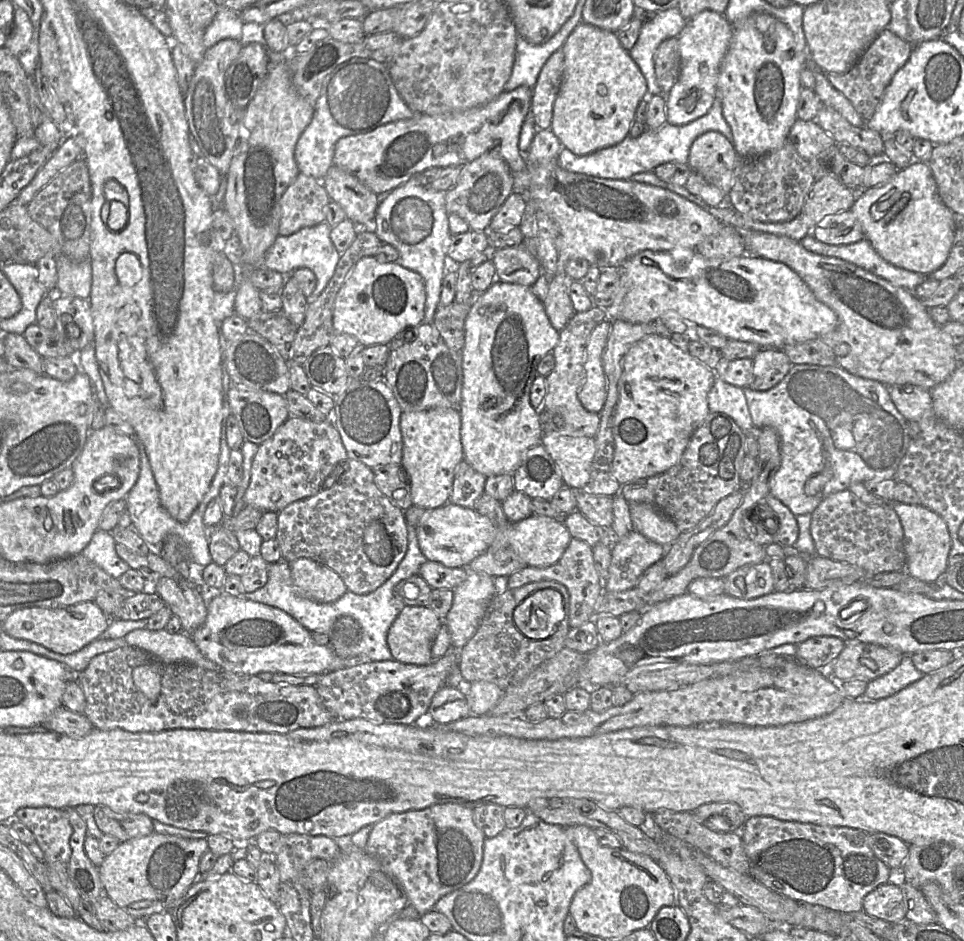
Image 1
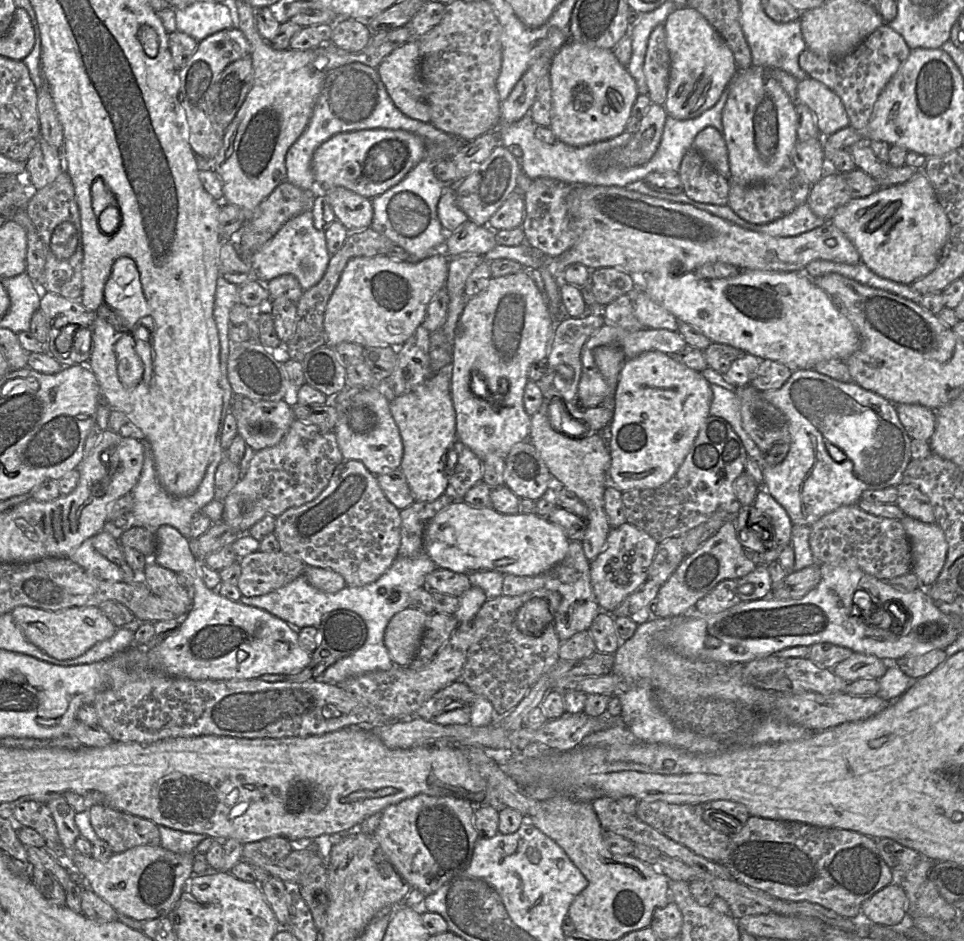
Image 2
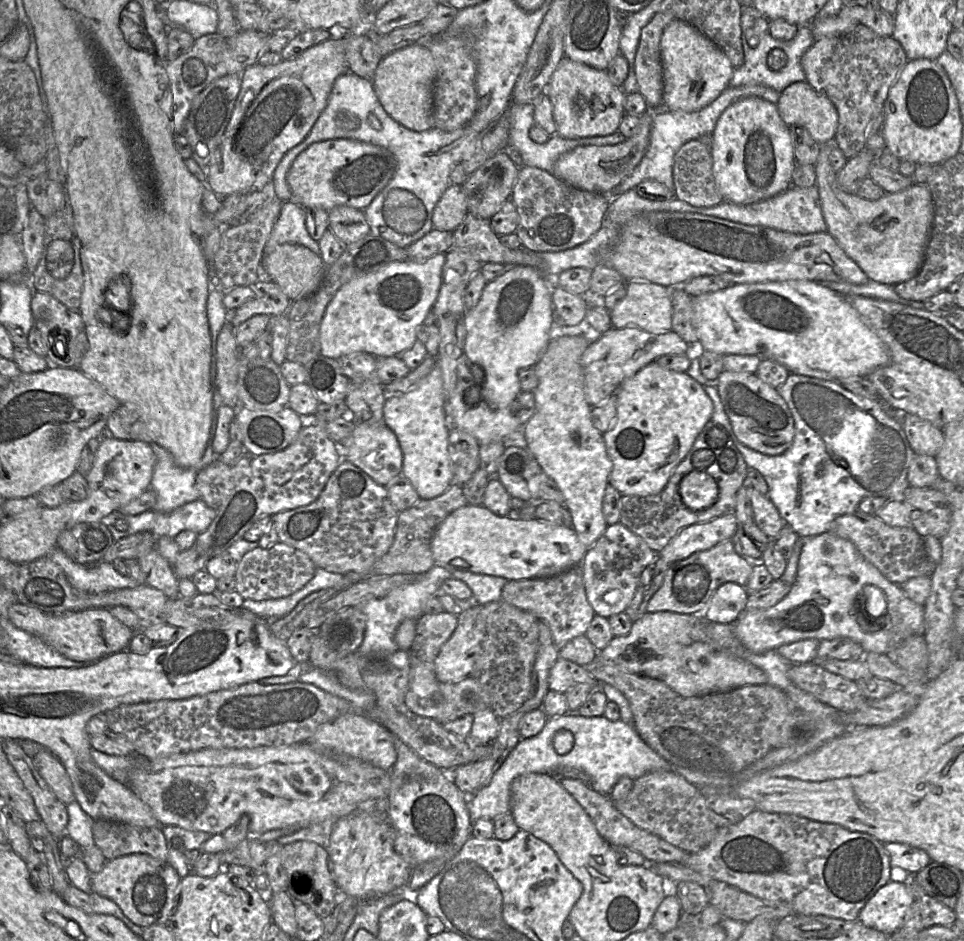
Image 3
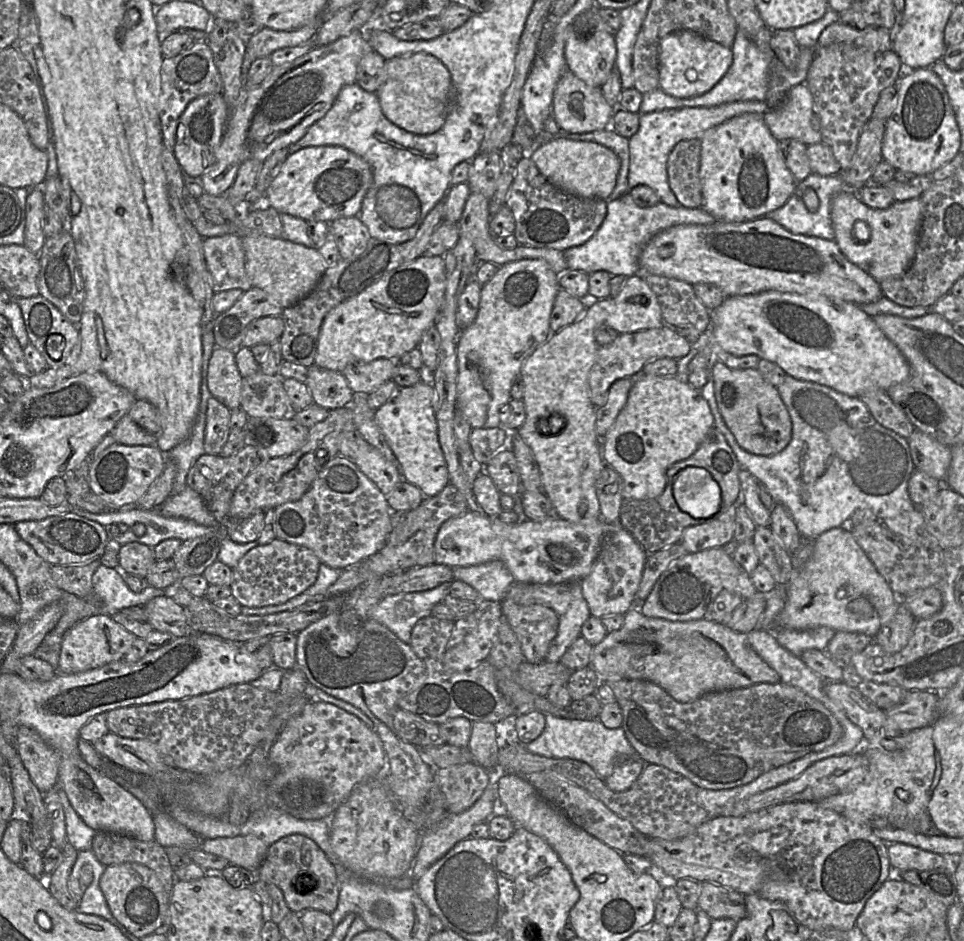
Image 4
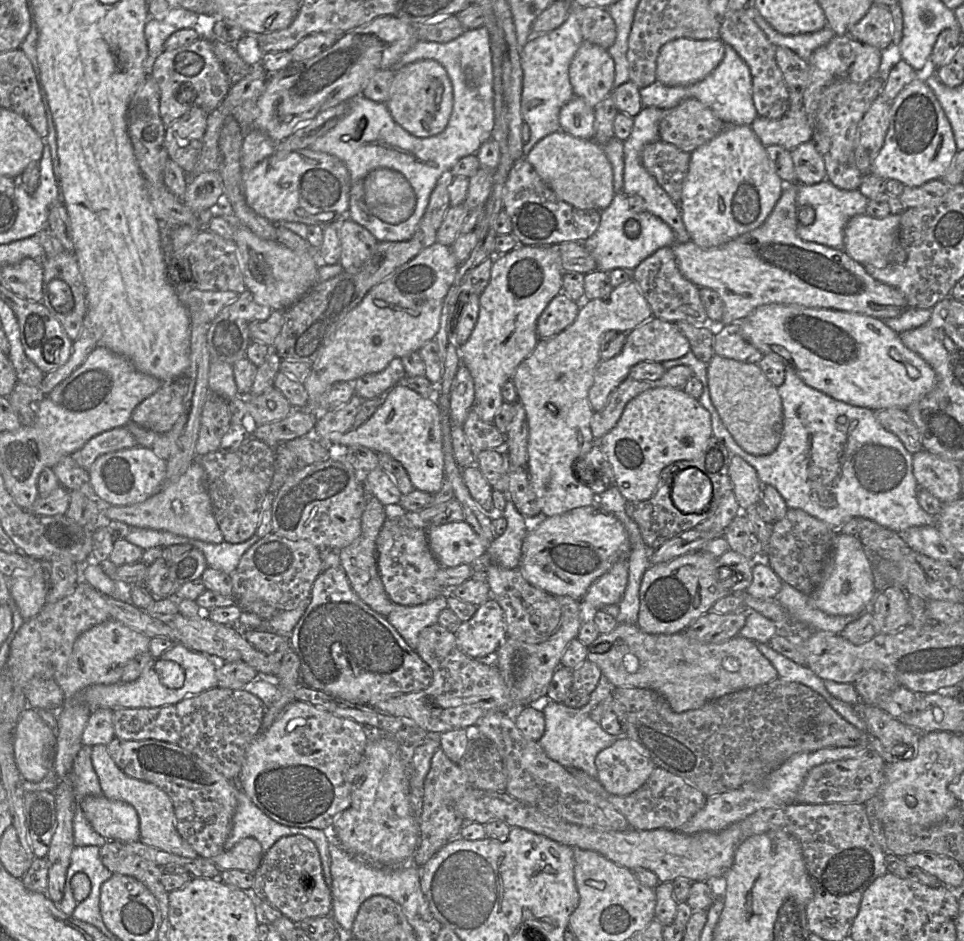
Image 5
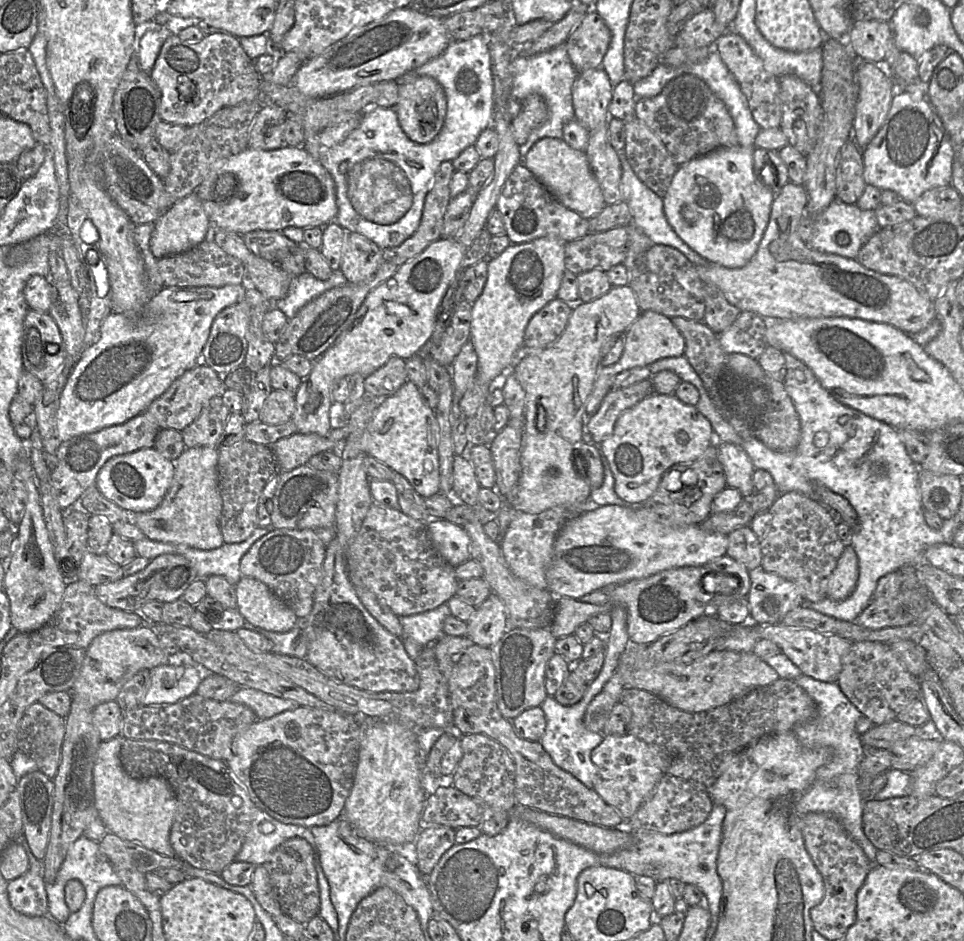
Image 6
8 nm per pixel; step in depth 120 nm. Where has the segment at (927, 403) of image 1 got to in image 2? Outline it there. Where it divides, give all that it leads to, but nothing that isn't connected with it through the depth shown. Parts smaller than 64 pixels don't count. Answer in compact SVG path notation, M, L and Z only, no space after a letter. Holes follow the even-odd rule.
M896 404L898 417L911 439L929 441L936 427L933 409L917 404Z

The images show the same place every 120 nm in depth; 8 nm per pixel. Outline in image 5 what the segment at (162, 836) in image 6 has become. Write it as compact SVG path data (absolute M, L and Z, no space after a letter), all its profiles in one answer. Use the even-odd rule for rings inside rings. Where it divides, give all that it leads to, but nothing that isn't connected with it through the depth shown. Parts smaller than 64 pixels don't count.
M106 745L91 747L91 760L98 776L102 795L108 799L124 801L132 805L139 816L139 842L186 858L195 858L197 853L176 829L173 803L168 794L157 785L132 778L125 774L110 756Z

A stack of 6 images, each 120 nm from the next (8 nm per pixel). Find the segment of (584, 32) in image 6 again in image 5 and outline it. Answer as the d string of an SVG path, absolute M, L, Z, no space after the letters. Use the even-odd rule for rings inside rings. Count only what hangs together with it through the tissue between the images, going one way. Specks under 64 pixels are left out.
M585 7L578 13L583 41L609 49L617 33L615 21L606 8Z

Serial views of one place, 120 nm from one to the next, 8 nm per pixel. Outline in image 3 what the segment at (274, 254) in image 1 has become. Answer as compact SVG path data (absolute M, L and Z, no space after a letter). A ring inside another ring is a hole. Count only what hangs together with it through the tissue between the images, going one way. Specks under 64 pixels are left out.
M285 201L282 204L265 247L276 247L283 243L305 246L320 256L318 242L306 230L305 209L295 201Z

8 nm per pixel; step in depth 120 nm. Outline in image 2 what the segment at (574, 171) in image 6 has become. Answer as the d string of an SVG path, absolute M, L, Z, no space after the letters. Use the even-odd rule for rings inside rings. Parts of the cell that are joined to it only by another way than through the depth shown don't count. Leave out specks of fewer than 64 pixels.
M651 103L630 141L625 146L595 158L594 168L599 171L609 168L628 169L648 162L659 146L667 116L663 105Z

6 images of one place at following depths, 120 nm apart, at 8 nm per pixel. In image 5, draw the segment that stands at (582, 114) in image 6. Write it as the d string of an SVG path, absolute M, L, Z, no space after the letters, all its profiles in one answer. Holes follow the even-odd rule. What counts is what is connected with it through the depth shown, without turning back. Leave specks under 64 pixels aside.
M583 41L569 68L574 95L595 108L614 90L614 77L615 63L608 49Z

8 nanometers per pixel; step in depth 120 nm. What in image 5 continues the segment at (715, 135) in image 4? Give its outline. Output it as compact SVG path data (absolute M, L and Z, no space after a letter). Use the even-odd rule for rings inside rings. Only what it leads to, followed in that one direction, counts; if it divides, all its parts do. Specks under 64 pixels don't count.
M751 125L726 127L691 153L678 204L690 240L710 249L758 228L773 211L784 187Z

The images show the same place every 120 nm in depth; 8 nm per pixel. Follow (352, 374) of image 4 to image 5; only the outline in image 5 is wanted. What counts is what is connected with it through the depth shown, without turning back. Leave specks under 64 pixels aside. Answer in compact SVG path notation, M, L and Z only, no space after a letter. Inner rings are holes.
M394 358L378 373L366 374L353 382L355 394L364 399L383 398L406 376L401 358Z

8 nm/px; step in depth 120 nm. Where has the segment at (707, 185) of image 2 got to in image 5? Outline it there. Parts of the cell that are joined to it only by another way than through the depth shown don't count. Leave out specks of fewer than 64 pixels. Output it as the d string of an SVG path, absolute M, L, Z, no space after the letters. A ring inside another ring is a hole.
M662 140L647 144L641 154L642 164L676 204L681 201L691 153Z

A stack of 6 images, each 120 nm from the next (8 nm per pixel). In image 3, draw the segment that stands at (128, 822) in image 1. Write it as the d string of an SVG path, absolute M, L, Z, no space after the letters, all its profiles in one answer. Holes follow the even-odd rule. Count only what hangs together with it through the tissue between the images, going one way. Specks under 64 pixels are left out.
M105 819L94 820L92 827L94 844L106 860L134 853L167 861L168 852L161 827L142 828Z

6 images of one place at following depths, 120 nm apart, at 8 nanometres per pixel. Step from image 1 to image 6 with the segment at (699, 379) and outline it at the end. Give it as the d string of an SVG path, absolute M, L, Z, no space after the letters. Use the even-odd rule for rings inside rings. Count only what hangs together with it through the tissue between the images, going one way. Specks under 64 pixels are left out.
M654 392L621 414L613 434L605 439L599 448L614 476L617 495L628 505L639 505L655 493L670 467L697 460L714 443L712 424L696 406L683 403L675 394L663 395Z

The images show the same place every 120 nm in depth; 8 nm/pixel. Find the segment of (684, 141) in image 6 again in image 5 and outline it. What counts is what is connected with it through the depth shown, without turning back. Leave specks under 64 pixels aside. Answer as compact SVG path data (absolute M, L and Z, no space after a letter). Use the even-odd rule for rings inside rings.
M690 98L664 111L659 124L659 137L665 143L692 153L726 127L726 123L708 106Z

